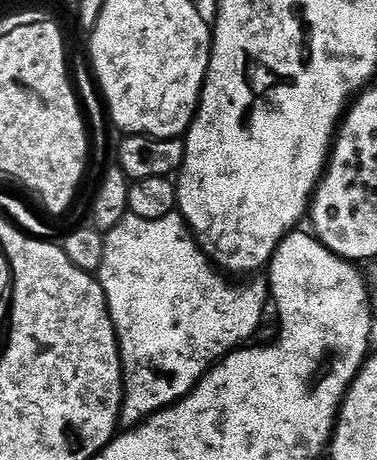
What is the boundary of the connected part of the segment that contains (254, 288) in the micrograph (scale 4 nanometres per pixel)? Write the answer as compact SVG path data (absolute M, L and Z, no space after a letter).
M179 211L166 214L166 218L157 220L138 218L131 214L125 216L122 222L118 222L118 226L114 226L114 230L110 230L104 236L104 249L102 250L98 279L106 294L106 302L116 327L116 337L120 343L120 361L124 367L124 405L120 407L120 424L124 426L135 426L140 421L147 420L153 412L160 412L161 409L169 408L171 404L176 404L184 399L195 388L196 383L208 373L208 369L213 364L223 360L228 353L237 351L241 346L247 345L251 341L248 339L259 330L260 323L264 320L264 307L269 307L270 304L270 289L267 279L252 278L249 279L252 280L249 284L231 284L228 281L231 279L212 263L208 253L200 247L191 228L188 227Z

